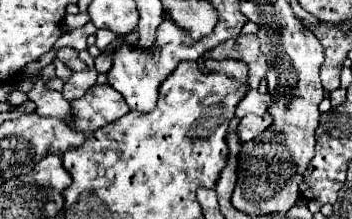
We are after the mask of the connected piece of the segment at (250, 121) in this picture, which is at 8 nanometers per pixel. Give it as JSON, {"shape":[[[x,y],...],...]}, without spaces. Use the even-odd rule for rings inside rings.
{"shape":[[[267,113],[265,117],[259,115],[247,115],[241,119],[239,127],[237,127],[237,135],[241,137],[241,141],[253,141],[257,139],[267,127],[271,125],[271,115]]]}

